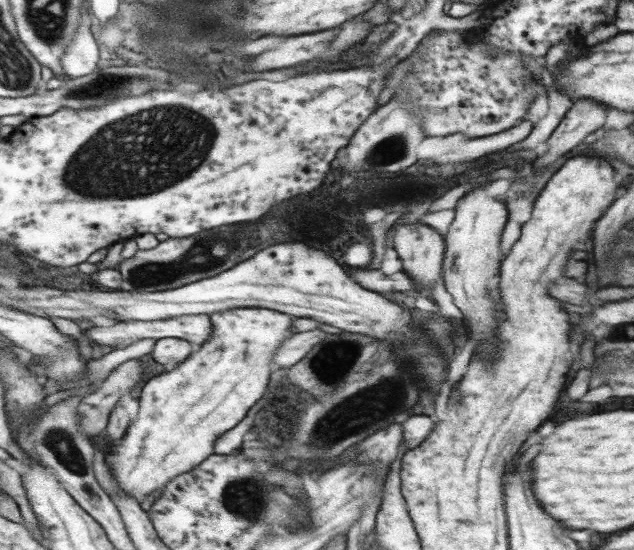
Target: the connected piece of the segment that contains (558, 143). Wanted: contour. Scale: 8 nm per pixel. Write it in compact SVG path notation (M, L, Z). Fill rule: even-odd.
M592 101L574 103L574 107L566 113L562 125L548 139L548 151L534 161L534 167L544 169L564 153L572 151L576 145L584 141L586 135L594 133L604 125L606 113L608 109L600 103L592 103Z

